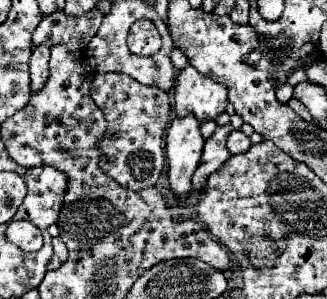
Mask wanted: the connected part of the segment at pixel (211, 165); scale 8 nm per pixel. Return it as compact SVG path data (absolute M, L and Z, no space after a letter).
M221 126L221 128L215 130L213 138L209 138L209 140L205 142L201 166L199 166L199 168L195 170L195 174L193 174L193 190L201 192L201 190L205 188L205 184L207 184L207 178L209 178L213 172L221 170L221 166L229 160L231 154L229 154L229 150L227 150L227 146L225 146L229 132L231 132L231 126Z

